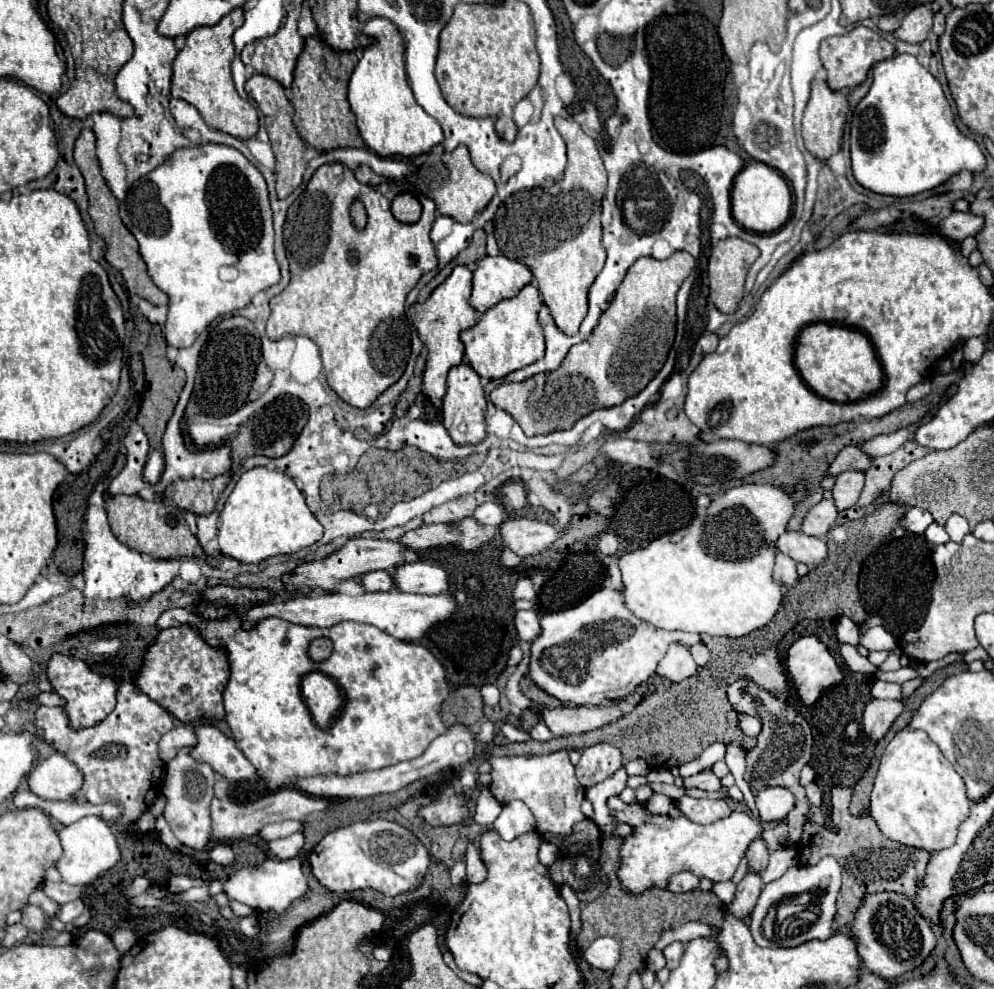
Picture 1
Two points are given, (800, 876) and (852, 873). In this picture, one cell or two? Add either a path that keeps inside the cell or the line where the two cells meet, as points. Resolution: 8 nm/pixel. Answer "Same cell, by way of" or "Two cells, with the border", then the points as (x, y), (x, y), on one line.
Two cells, with the border (799, 864), (800, 866), (816, 865), (823, 857), (831, 856), (835, 857), (842, 867), (842, 887), (836, 902), (837, 912), (832, 924), (833, 929)

